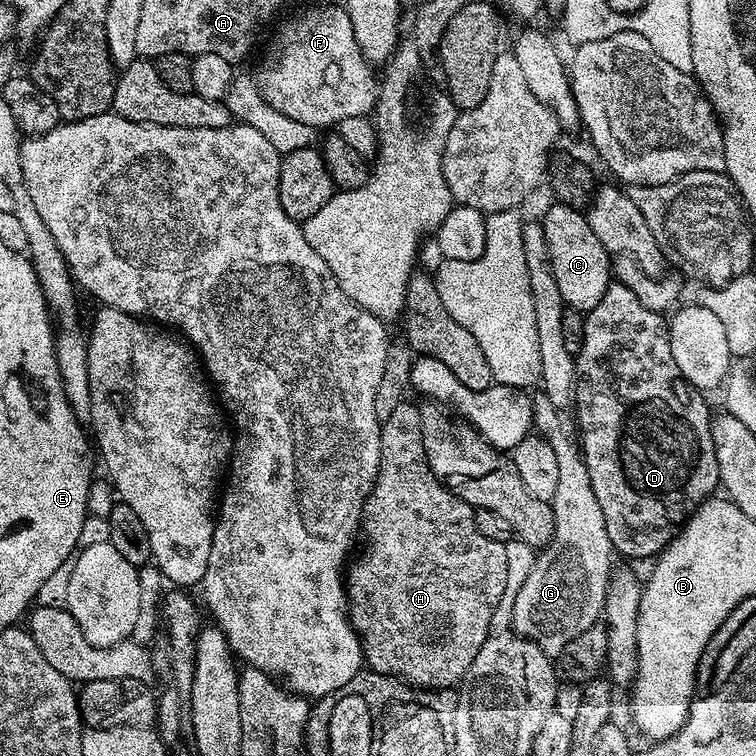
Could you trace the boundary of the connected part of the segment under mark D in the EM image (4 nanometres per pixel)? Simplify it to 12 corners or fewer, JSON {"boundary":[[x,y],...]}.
{"boundary":[[609,284],[576,358],[613,549],[655,558],[721,487],[668,320]]}

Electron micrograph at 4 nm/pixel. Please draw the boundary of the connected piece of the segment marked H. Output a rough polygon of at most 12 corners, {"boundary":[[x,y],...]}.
{"boundary":[[419,407],[380,425],[358,635],[408,636],[459,685],[506,590],[506,544],[432,473]]}

